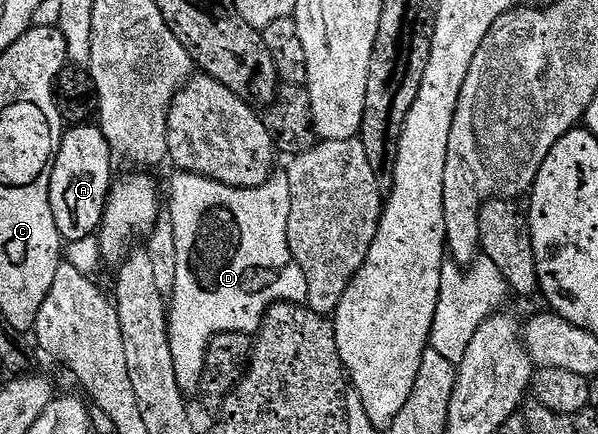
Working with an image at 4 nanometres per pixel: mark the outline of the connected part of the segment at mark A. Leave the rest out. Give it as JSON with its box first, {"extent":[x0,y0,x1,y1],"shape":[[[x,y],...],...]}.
{"extent":[50,123,114,241],"shape":[[[77,123],[60,137],[56,159],[52,162],[50,206],[54,210],[54,222],[65,241],[81,240],[99,229],[114,179],[112,160],[114,161],[112,147],[95,123]]]}

